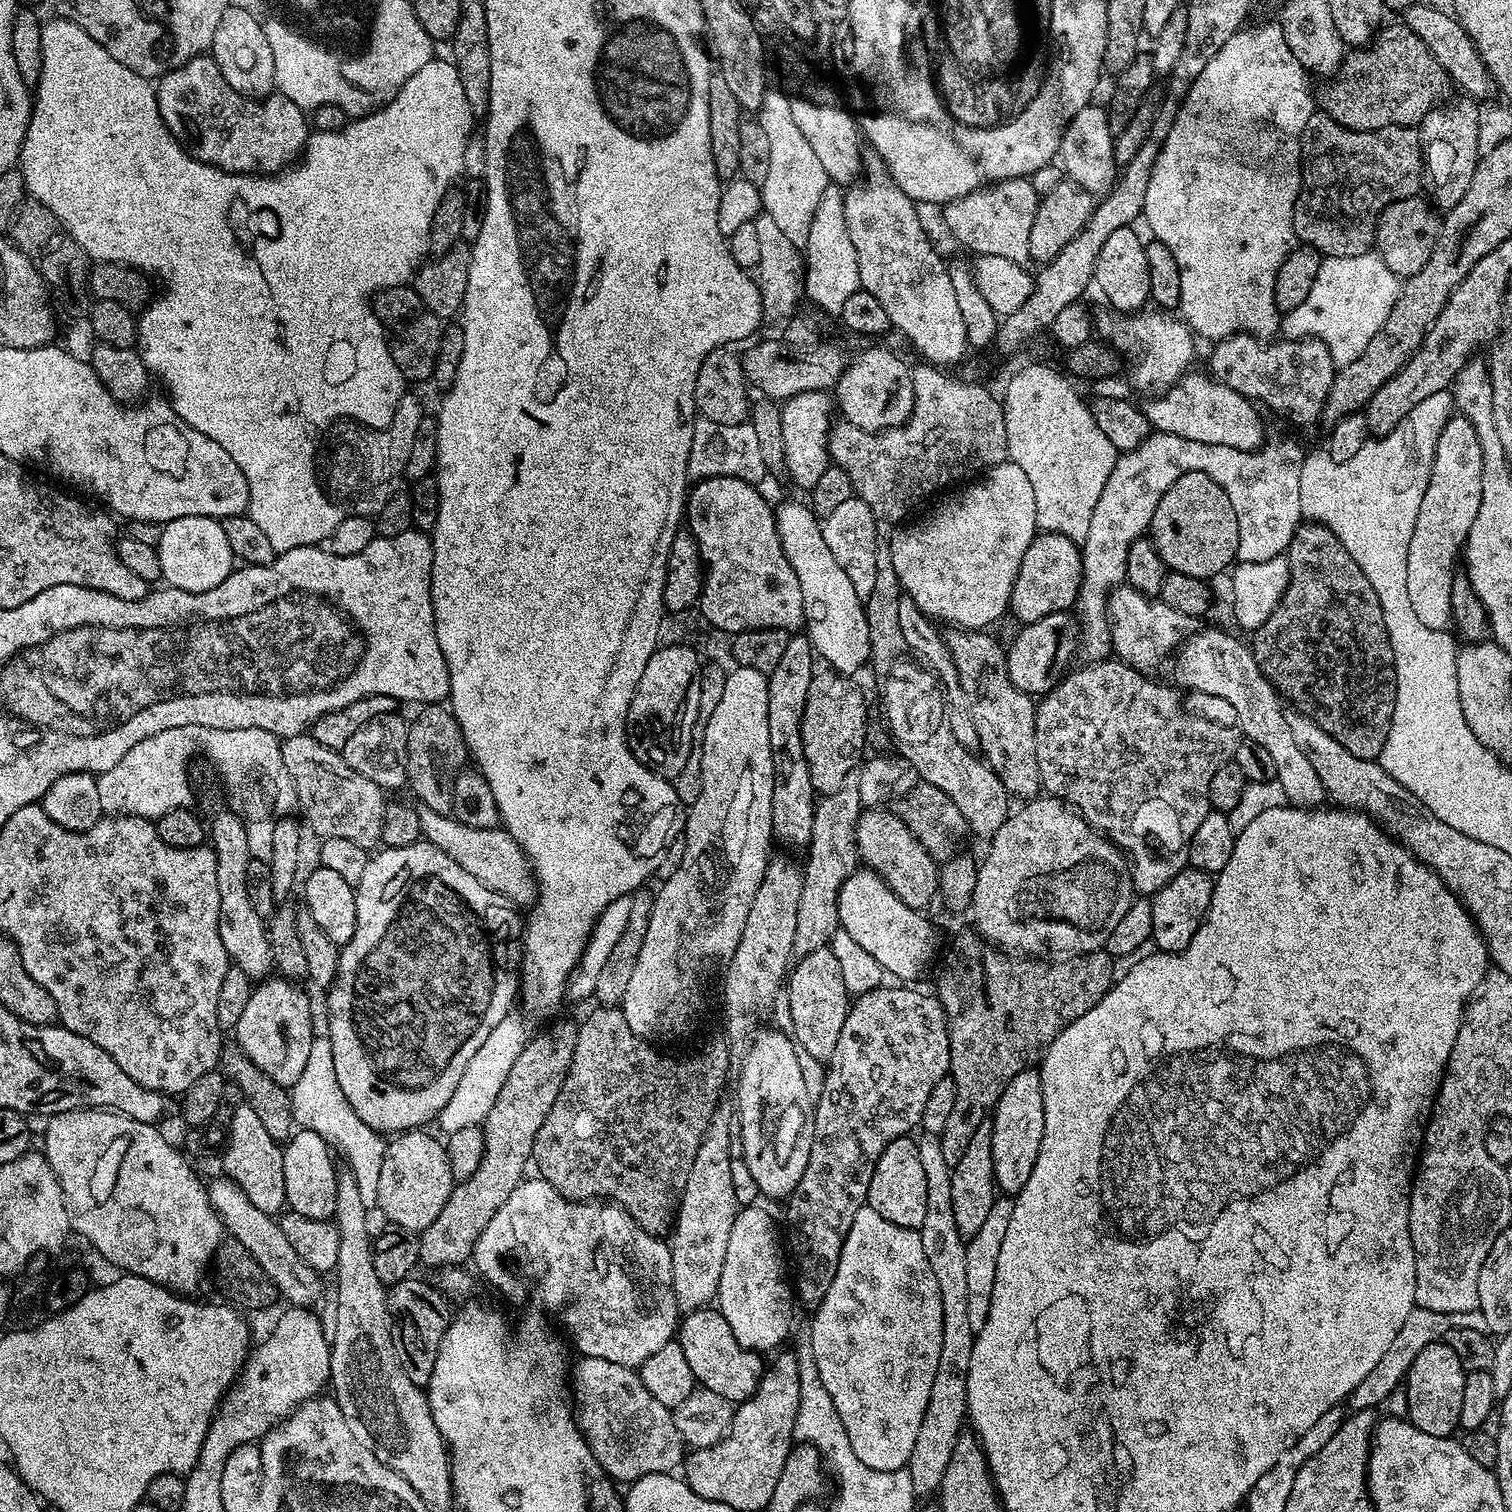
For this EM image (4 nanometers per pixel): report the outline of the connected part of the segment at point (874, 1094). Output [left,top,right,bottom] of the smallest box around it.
[786,986,950,1306]

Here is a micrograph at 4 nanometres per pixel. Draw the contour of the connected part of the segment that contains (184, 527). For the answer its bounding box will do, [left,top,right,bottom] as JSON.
[157,515,236,593]

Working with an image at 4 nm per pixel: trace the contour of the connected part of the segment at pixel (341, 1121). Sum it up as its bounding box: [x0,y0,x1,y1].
[290,1034,386,1209]

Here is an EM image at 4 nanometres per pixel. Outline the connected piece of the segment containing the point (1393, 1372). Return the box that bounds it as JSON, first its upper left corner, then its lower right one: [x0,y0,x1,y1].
[1348,1308,1483,1411]

